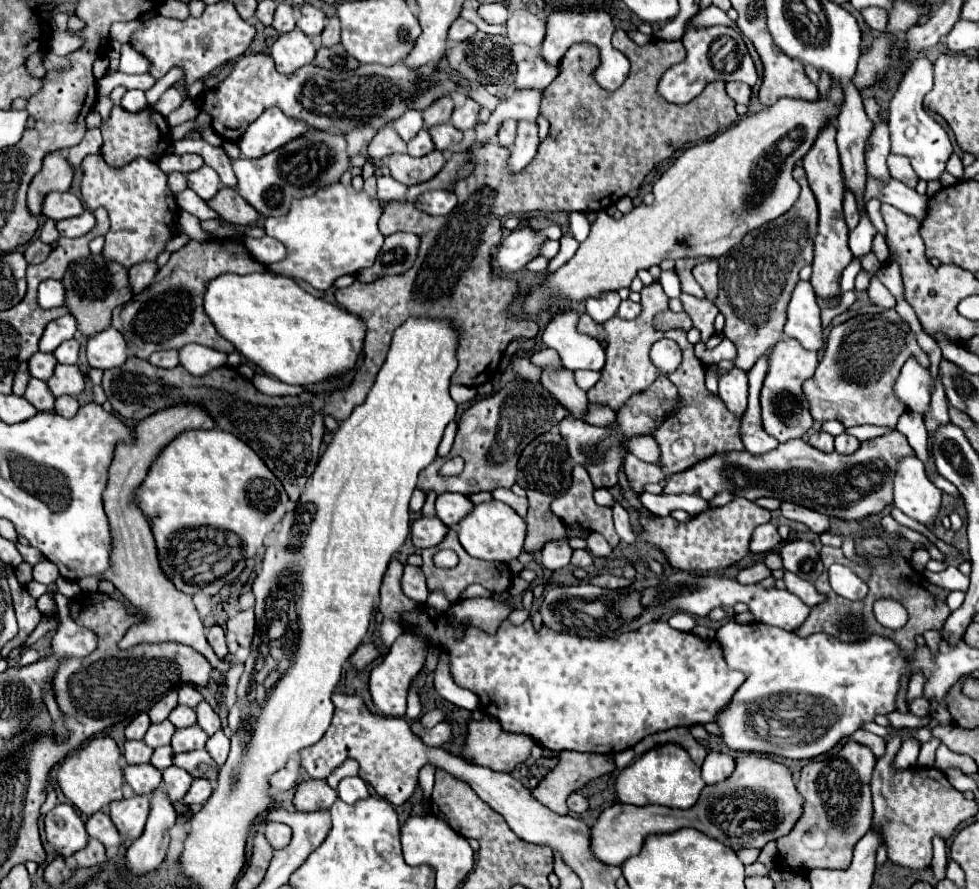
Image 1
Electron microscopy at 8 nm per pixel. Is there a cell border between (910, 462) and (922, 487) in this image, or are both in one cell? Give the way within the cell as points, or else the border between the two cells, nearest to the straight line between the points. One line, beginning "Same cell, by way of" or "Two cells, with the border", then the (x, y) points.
Same cell, by way of (919, 475)

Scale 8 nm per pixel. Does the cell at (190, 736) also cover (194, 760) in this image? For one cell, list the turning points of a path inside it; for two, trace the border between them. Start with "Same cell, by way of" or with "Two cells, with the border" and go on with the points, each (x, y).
Two cells, with the border (174, 754), (188, 753), (189, 751), (196, 751), (206, 748)

